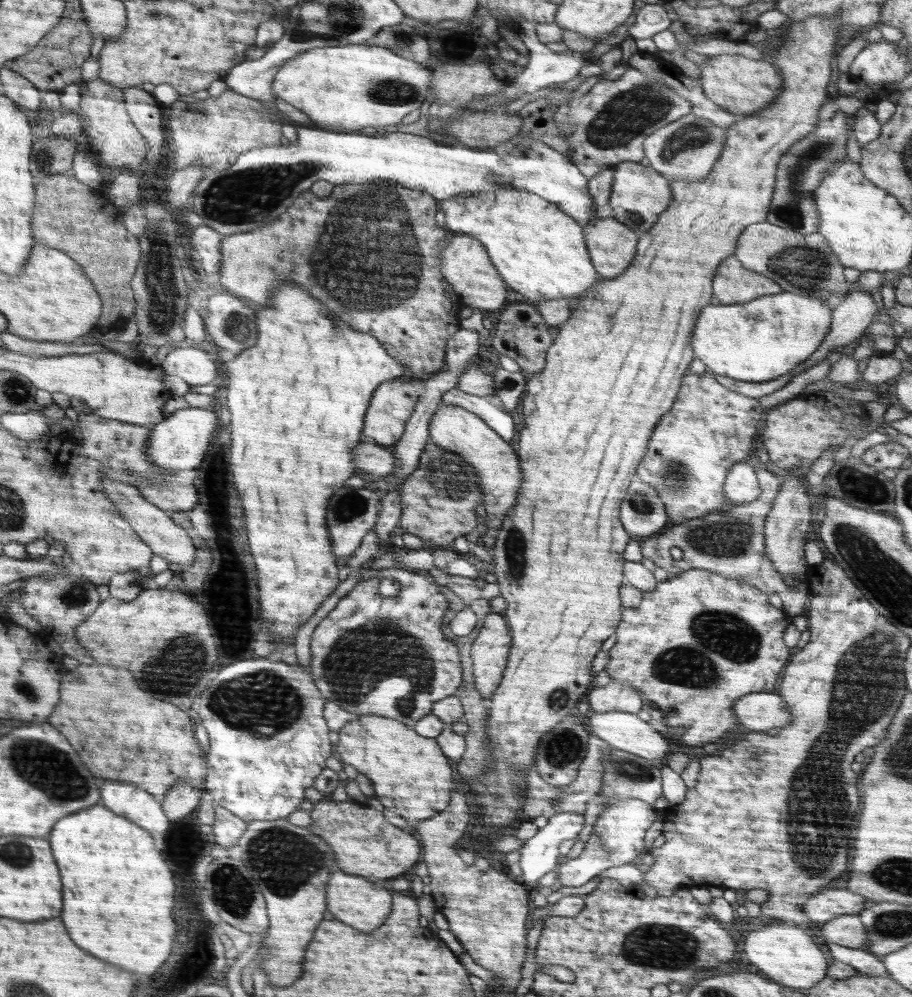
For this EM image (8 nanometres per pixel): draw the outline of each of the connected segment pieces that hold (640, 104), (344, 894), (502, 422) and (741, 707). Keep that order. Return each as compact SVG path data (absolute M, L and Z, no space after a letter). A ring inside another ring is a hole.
M628 66L618 80L595 79L578 95L556 107L556 123L574 147L570 160L587 178L592 178L618 163L641 161L645 139L692 110L693 104L678 96L662 79Z
M338 872L329 878L328 909L335 919L342 921L360 932L374 932L380 928L389 918L393 908L393 891L381 886L366 877L353 875L352 873Z
M452 388L441 398L443 404L458 405L462 408L469 409L470 412L477 413L486 424L490 425L506 441L516 434L519 429L520 420L517 414L506 412L496 403L493 403L486 397L478 397L472 394L466 394L458 388Z
M760 692L760 694L752 693L743 696L737 700L737 703L733 707L739 723L747 726L754 734L766 734L774 733L776 730L772 728L784 728L787 724L790 724L790 709L784 702L783 698L780 698L778 694L774 692Z

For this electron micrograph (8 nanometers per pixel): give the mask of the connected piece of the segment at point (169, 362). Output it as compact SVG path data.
M176 347L163 362L165 374L180 376L189 385L213 383L217 358L212 352L193 347Z

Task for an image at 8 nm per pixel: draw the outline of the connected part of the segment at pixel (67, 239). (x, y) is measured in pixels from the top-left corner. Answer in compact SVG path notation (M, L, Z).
M73 170L48 175L37 186L37 208L33 216L33 236L38 244L50 244L61 252L74 256L101 296L104 309L97 328L110 328L134 314L136 294L132 294L130 280L140 261L138 239L126 228L124 211L110 203L102 190L94 190L74 178Z

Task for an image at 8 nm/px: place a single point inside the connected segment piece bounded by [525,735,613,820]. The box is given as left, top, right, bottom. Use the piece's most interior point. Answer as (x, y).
(546, 800)

